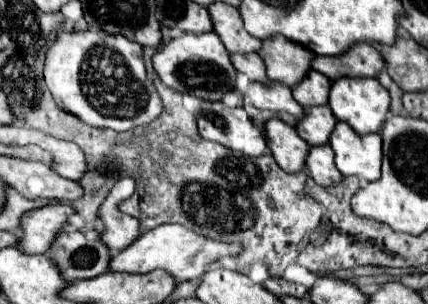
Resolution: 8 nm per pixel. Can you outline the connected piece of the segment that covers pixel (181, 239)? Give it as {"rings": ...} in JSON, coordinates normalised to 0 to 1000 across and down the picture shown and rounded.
{"rings":[[[381,740],[362,747],[343,766],[334,766],[311,806],[287,819],[259,852],[259,891],[297,891],[297,898],[339,898],[357,885],[386,885],[409,905],[409,918],[423,924],[451,924],[465,918],[498,865],[507,865],[526,839],[558,839],[568,832],[563,799],[521,799],[498,793],[474,773],[460,773],[456,760],[442,760],[423,740]]]}

